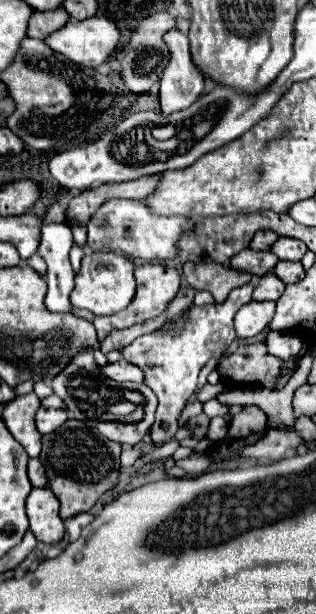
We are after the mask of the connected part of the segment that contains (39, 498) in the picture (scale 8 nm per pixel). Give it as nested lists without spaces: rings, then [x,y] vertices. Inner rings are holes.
[[[48,487],[32,489],[32,493],[26,499],[26,513],[30,519],[30,531],[38,541],[62,541],[64,521],[58,517],[58,499]]]

